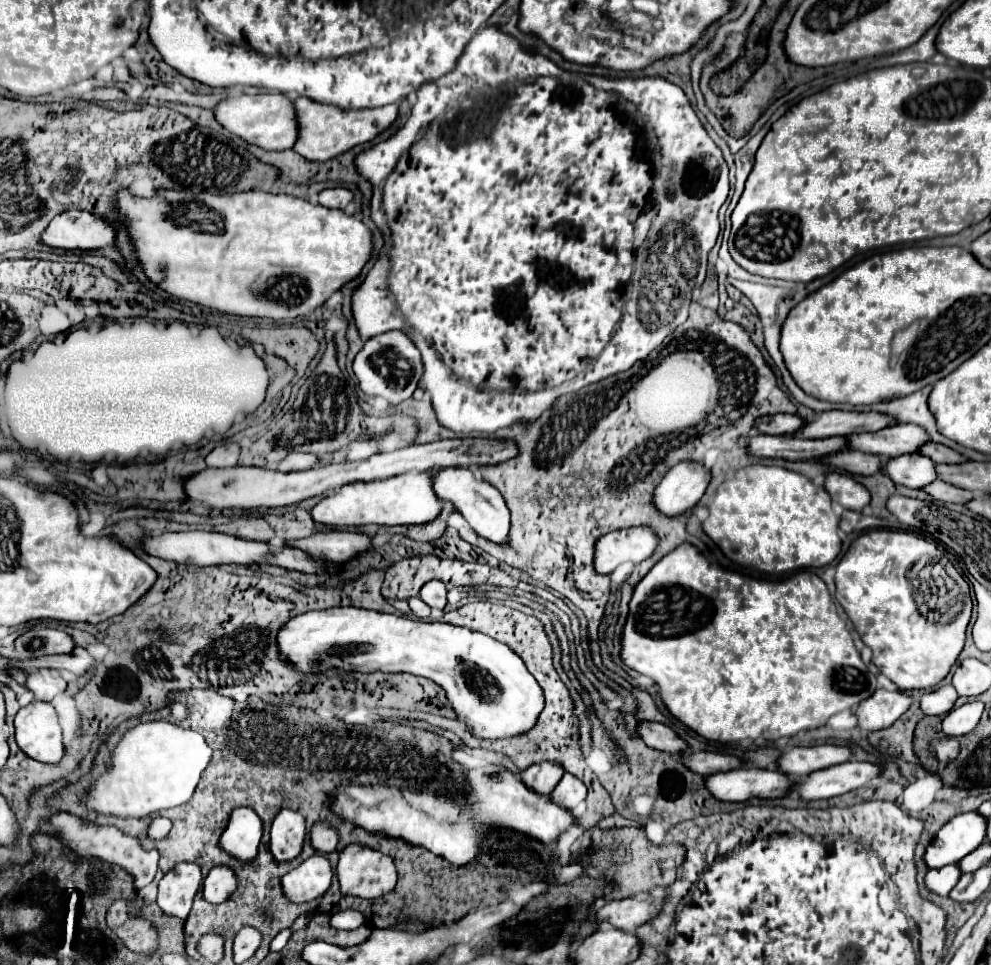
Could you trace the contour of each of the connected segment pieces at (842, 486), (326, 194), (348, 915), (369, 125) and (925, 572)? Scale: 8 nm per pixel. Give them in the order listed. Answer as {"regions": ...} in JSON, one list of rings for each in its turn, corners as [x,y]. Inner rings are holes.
{"regions":[[[[834,471],[826,473],[824,489],[830,493],[832,501],[840,503],[844,509],[862,511],[870,503],[868,489],[848,475],[840,475],[840,473],[834,473]]],[[[344,187],[324,189],[320,193],[320,203],[324,207],[334,207],[334,209],[344,209],[352,199],[354,199],[354,193],[350,189],[344,189]]],[[[346,910],[333,914],[330,919],[330,925],[338,930],[354,930],[360,925],[364,925],[365,918],[357,910]]],[[[298,97],[294,105],[298,109],[298,131],[300,131],[294,151],[298,151],[302,157],[310,161],[328,161],[336,155],[346,153],[356,145],[368,143],[376,139],[380,133],[384,133],[398,117],[396,103],[378,109],[338,109],[336,105],[322,105],[310,101],[308,97]]],[[[871,529],[860,534],[836,567],[836,599],[852,619],[862,641],[872,649],[872,663],[902,691],[936,687],[950,673],[964,647],[972,609],[968,583],[930,541],[916,537],[912,531]]]]}

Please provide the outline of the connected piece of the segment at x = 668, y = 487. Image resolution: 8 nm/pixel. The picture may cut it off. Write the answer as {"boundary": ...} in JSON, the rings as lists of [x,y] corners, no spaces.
{"boundary":[[[696,461],[674,465],[654,491],[654,503],[660,513],[672,517],[692,509],[710,483],[710,471]]]}

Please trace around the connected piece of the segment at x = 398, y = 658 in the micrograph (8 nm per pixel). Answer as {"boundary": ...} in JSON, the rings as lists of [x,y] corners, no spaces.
{"boundary":[[[330,607],[324,611],[308,611],[304,615],[292,617],[278,631],[278,651],[282,661],[300,673],[326,673],[328,669],[342,671],[362,671],[362,673],[410,673],[432,679],[448,693],[448,699],[456,715],[470,727],[470,733],[480,739],[502,739],[526,733],[538,721],[544,709],[544,695],[536,679],[530,675],[526,665],[514,651],[504,643],[494,641],[482,633],[470,631],[466,627],[454,627],[448,623],[426,623],[406,617],[386,615],[362,607]]]}

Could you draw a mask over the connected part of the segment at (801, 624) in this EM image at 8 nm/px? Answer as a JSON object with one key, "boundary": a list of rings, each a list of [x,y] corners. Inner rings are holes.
{"boundary":[[[684,543],[666,557],[662,557],[662,561],[658,561],[658,565],[654,565],[654,569],[650,569],[650,573],[646,573],[646,577],[636,585],[622,637],[622,659],[628,667],[632,667],[642,675],[652,677],[660,685],[662,701],[676,719],[680,719],[684,725],[694,729],[698,735],[722,743],[740,741],[746,737],[752,741],[760,737],[768,741],[776,741],[780,737],[792,737],[798,731],[822,727],[832,715],[844,709],[852,709],[860,701],[868,699],[876,691],[876,675],[878,675],[866,663],[862,663],[860,651],[856,649],[844,619],[840,619],[840,615],[836,613],[836,603],[832,601],[826,583],[816,573],[801,570],[794,572],[792,577],[784,581],[760,581],[760,579],[744,577],[734,571],[726,571],[720,565],[706,561],[704,555],[690,543]]]}

